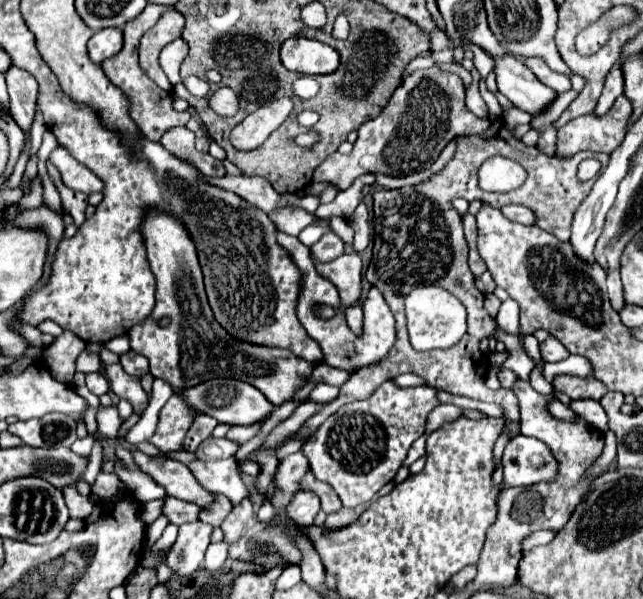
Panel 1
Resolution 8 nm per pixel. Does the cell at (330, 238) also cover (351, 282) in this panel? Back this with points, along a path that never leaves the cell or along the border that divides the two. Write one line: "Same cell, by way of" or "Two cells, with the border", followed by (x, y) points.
Two cells, with the border (314, 264), (323, 264), (326, 262), (334, 261), (335, 259), (337, 259), (337, 257), (340, 257), (348, 249)

